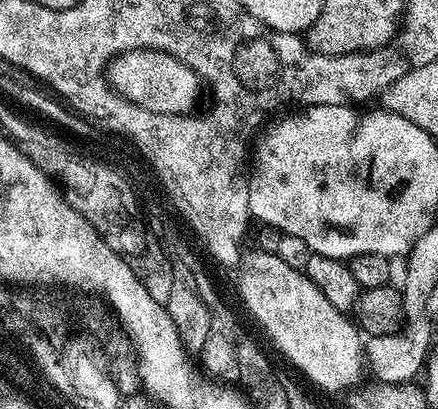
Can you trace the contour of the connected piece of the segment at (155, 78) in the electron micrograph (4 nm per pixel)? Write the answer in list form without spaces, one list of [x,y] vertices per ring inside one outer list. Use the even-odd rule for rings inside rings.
[[[135,49],[113,57],[105,79],[119,96],[151,113],[170,116],[190,115],[201,96],[200,77],[183,60],[159,49]]]

